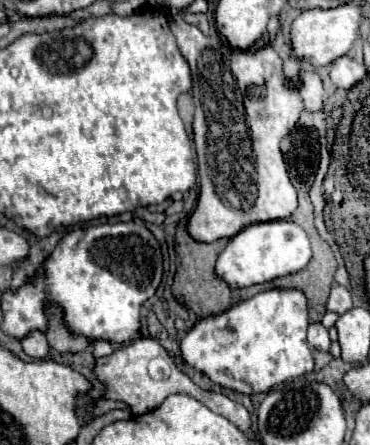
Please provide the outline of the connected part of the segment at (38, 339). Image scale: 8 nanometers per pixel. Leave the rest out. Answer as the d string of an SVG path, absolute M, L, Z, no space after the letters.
M31 330L27 336L23 336L21 344L25 353L34 359L42 359L48 354L49 345L46 336L39 330Z

